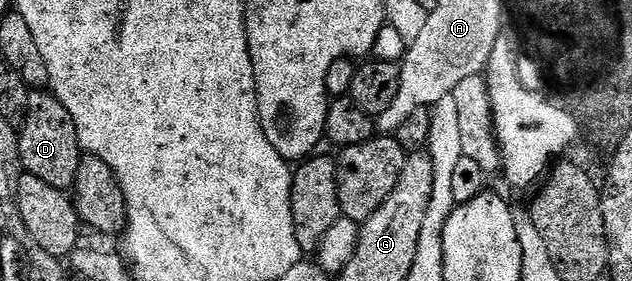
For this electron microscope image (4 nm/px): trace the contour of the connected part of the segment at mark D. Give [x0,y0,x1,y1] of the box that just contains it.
[19,90,83,192]

